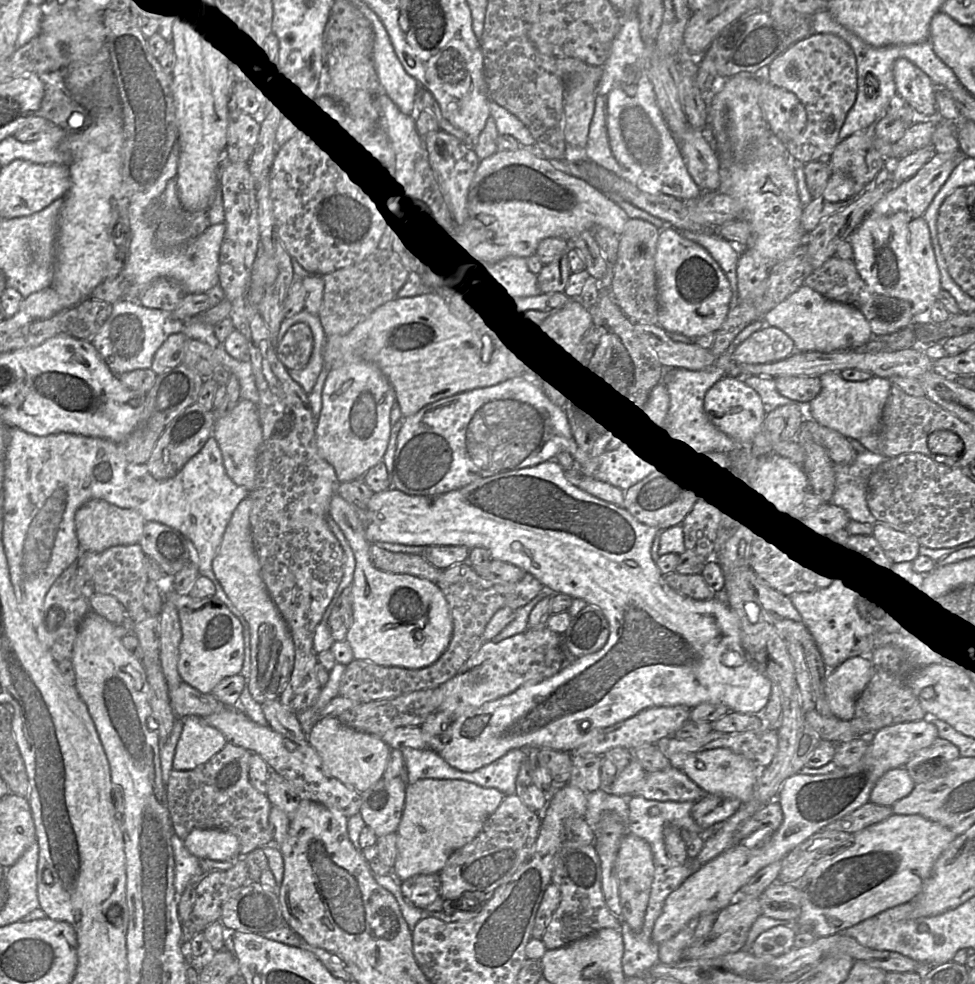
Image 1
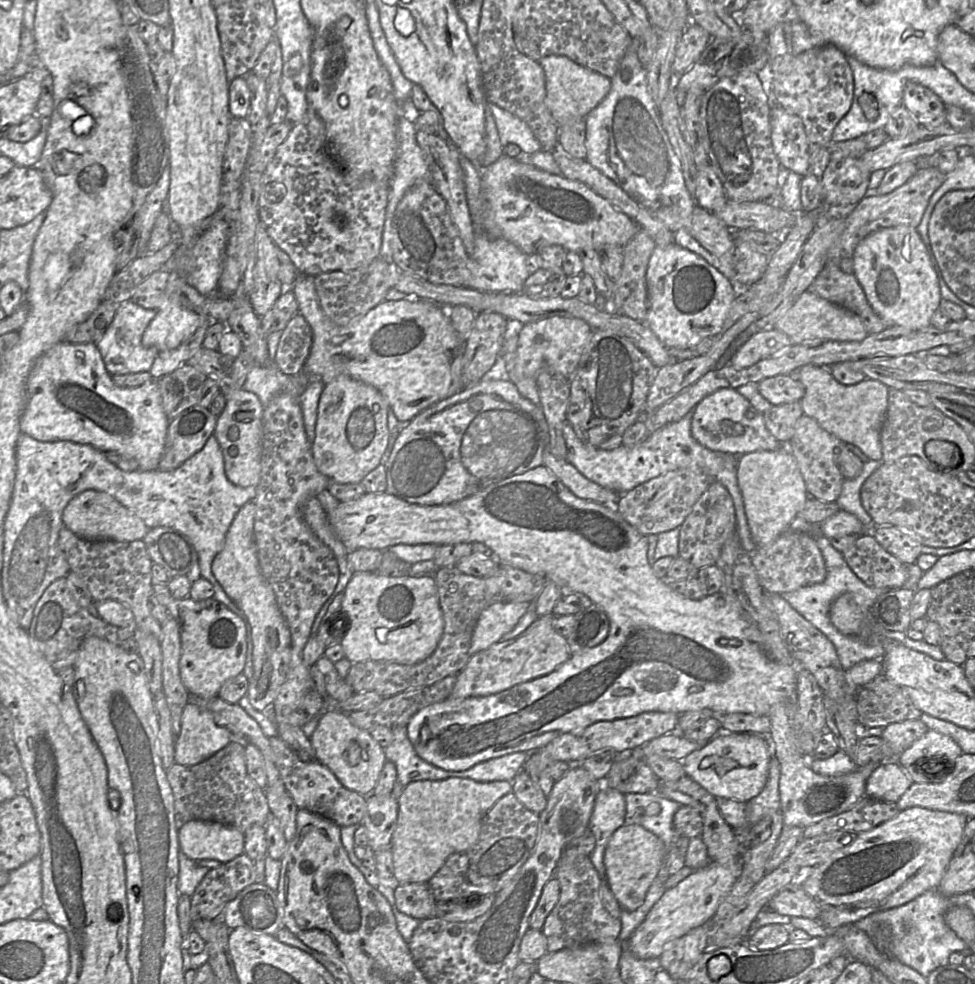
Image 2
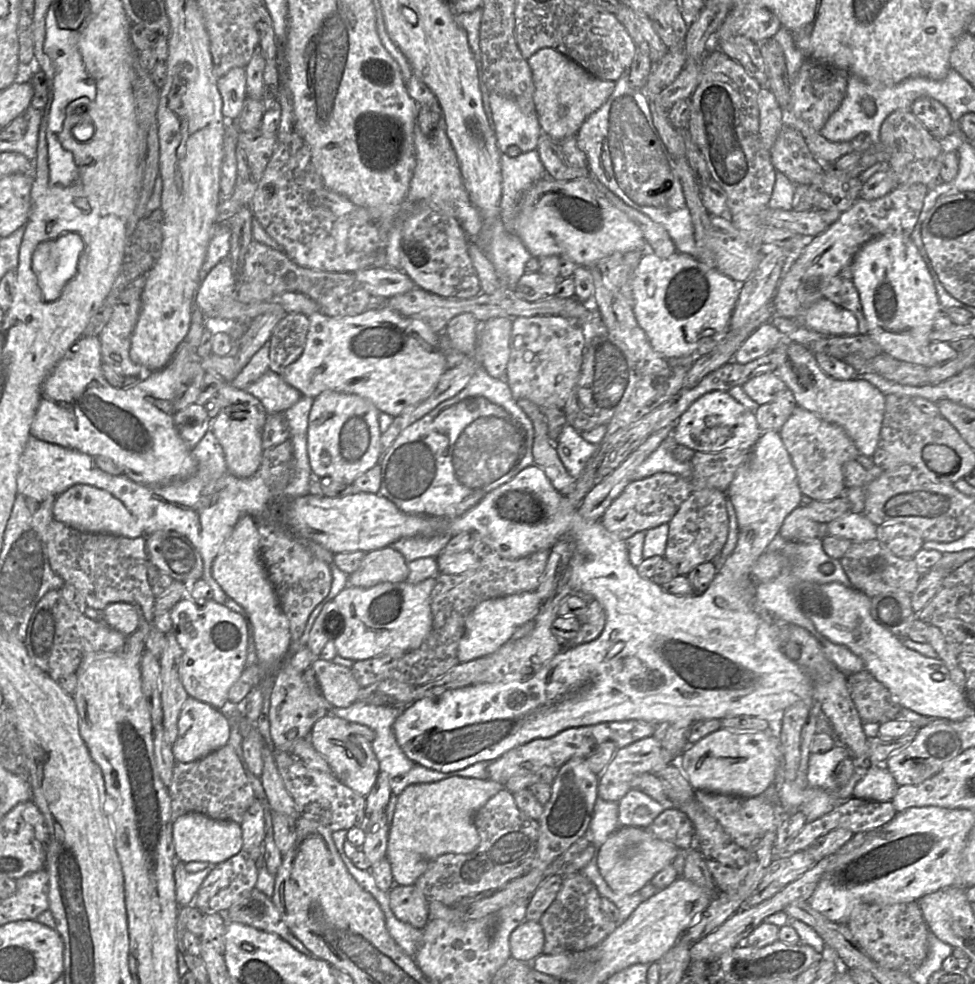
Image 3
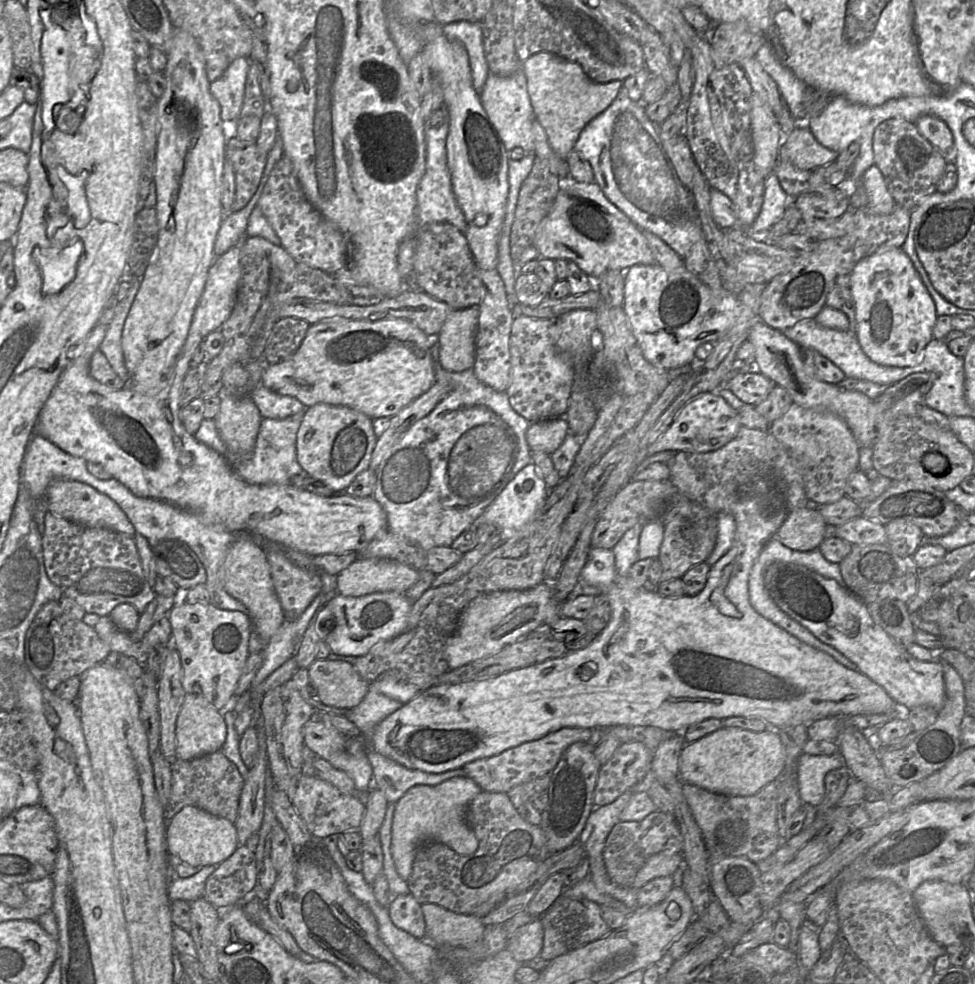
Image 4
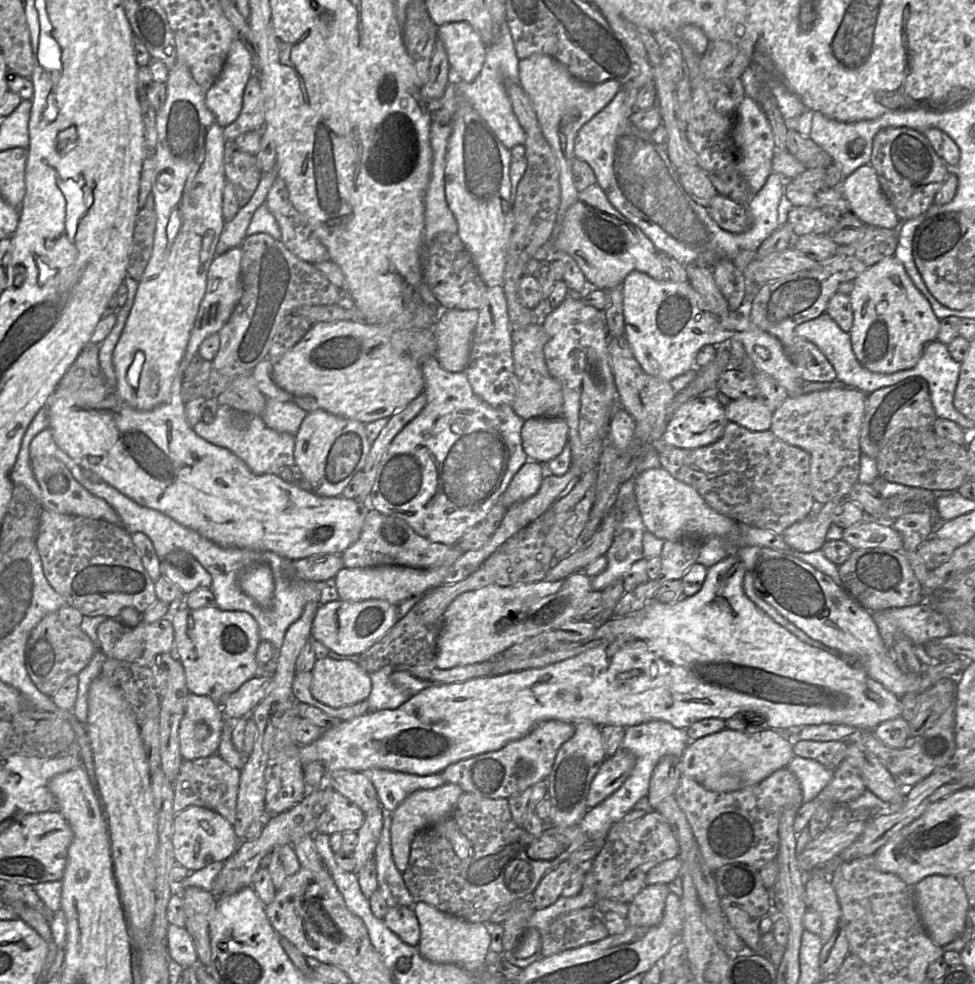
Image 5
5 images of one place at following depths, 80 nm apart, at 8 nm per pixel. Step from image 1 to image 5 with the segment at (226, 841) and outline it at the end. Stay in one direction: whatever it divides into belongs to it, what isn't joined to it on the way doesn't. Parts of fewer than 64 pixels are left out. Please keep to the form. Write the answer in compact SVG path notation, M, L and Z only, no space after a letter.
M192 805L174 816L174 857L177 864L190 871L198 871L213 862L227 860L237 850L239 841L233 824L211 809Z

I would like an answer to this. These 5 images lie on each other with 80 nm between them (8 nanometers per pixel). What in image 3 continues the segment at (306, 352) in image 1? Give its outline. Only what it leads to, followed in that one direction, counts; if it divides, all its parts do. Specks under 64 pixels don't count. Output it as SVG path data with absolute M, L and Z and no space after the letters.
M288 314L277 324L268 342L270 371L283 375L285 369L303 353L309 329L308 317L302 314Z

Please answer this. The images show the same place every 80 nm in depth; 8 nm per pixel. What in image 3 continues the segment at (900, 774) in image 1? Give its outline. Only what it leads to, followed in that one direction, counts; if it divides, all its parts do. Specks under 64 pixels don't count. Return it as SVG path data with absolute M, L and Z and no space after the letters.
M884 765L872 766L861 775L853 790L853 797L877 802L891 801L898 785Z

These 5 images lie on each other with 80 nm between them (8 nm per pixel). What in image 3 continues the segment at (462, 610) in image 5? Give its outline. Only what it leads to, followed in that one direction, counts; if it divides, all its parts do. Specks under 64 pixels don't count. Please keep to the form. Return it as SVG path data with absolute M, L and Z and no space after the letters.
M536 591L481 602L467 617L465 632L458 646L459 663L475 660L498 650L511 639L519 627L537 617L542 604L543 601Z

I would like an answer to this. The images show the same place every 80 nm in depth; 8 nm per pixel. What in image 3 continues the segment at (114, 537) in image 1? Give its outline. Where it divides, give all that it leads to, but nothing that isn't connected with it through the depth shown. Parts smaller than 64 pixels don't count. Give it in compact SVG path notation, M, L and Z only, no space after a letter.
M76 484L61 493L53 505L53 517L80 532L107 533L130 539L146 536L136 518L109 492L86 484Z

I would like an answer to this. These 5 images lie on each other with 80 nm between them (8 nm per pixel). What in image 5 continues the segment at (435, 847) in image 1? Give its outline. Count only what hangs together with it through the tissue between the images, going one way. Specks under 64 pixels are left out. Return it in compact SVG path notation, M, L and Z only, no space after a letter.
M453 783L443 785L431 790L418 790L409 795L393 812L391 824L392 856L397 869L404 872L409 863L411 843L415 835L430 826L439 824L442 831L451 842L454 850L460 857L467 856L472 852L470 841L461 833L452 813L463 790Z

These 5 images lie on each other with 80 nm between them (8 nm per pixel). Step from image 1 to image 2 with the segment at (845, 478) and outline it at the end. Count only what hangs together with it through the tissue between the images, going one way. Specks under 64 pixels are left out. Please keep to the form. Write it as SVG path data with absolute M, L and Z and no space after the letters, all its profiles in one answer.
M868 460L863 463L861 473L852 479L844 479L842 490L835 501L841 510L845 510L856 516L865 525L867 533L873 529L873 520L865 511L861 502L861 488L866 479L882 464L881 460Z

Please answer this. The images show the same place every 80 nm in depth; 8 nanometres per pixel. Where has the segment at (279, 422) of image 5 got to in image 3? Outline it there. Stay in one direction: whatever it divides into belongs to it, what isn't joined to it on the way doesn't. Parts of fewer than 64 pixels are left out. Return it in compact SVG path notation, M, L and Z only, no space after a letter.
M270 370L245 391L261 402L267 416L284 413L302 397L301 393L289 385L281 375Z

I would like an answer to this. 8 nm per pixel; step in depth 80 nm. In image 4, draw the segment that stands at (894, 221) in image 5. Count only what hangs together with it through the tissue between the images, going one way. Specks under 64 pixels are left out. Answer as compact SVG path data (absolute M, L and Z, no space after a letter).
M875 164L862 175L861 183L867 193L867 211L873 214L887 215L895 209L895 201L888 191L881 170Z

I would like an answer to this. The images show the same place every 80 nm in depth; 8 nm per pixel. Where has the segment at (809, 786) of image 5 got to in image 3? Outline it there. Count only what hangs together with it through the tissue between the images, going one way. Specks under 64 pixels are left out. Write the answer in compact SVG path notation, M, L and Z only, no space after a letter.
M836 744L826 753L811 753L807 768L808 786L821 788L830 793L837 793L839 787L834 777L834 770L847 755L847 748L841 744Z

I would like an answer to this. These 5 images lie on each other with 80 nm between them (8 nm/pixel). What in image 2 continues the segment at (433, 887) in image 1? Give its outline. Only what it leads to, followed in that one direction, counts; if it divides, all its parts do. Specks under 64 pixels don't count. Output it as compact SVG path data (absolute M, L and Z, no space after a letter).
M428 883L400 884L394 896L397 909L408 916L424 920L434 912L436 900Z

